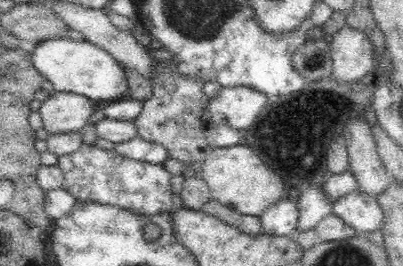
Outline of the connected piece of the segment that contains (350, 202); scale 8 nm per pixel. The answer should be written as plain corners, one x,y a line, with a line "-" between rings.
352,191
332,203
333,214
355,230
356,236
381,231
384,212
377,198
362,191

